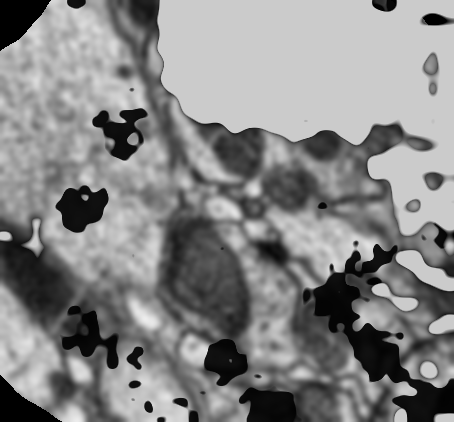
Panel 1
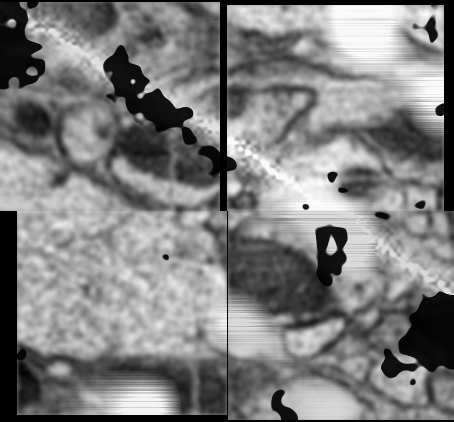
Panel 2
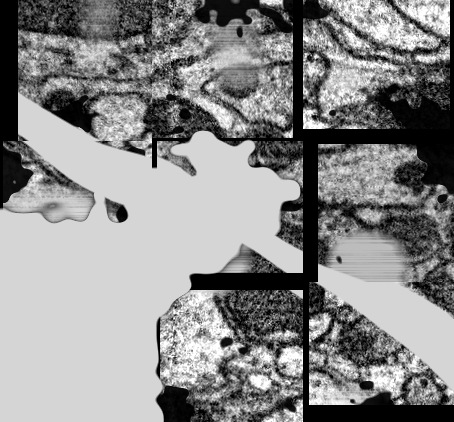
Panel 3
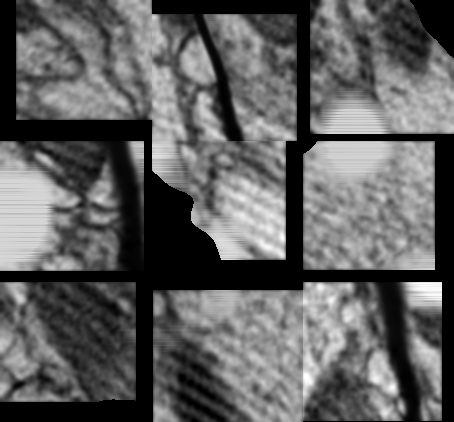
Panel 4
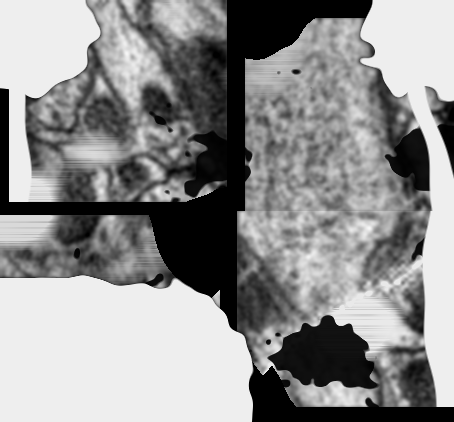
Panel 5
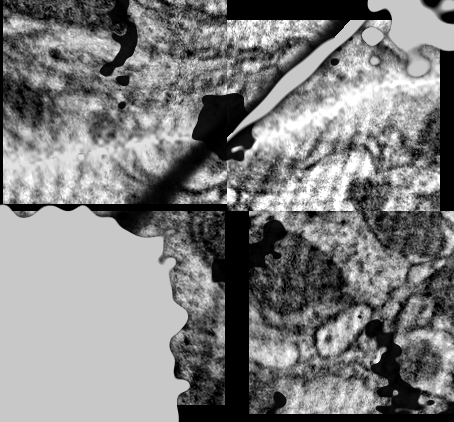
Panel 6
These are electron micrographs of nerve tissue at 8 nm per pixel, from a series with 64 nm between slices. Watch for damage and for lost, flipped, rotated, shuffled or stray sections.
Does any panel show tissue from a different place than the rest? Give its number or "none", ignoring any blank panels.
none

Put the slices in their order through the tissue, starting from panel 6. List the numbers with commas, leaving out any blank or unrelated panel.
6, 1, 2, 4, 3, 5

